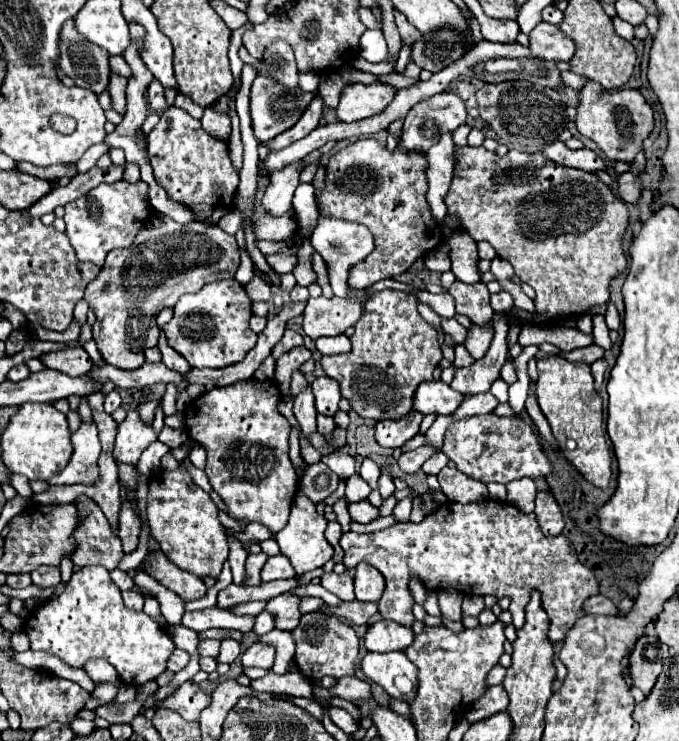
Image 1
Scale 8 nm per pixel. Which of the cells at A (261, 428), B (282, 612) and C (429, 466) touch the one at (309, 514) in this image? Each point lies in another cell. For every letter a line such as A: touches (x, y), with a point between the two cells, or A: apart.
A: touches (291, 502)
B: apart
C: apart

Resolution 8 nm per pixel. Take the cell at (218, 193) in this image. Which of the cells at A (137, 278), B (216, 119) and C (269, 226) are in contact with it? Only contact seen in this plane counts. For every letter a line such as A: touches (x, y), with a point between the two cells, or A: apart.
A: touches (205, 222)
B: touches (211, 135)
C: apart

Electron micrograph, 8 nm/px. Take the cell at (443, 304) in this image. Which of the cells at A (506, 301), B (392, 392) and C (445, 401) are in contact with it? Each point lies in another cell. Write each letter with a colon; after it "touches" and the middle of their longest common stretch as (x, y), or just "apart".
A: apart
B: touches (414, 294)
C: apart

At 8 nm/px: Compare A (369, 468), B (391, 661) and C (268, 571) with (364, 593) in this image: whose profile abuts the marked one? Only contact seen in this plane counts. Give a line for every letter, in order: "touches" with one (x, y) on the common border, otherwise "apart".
A: apart
B: apart
C: apart

